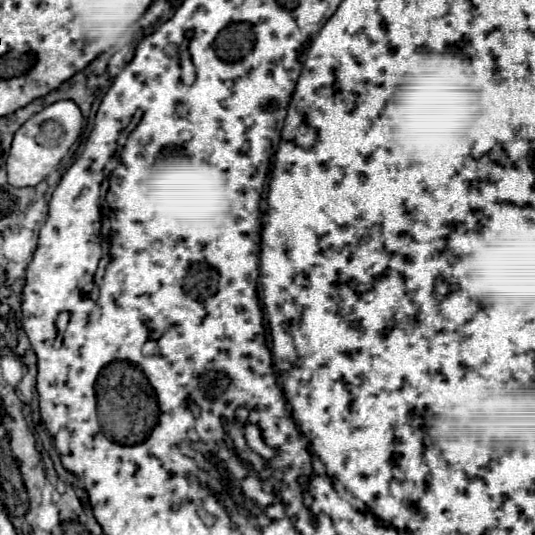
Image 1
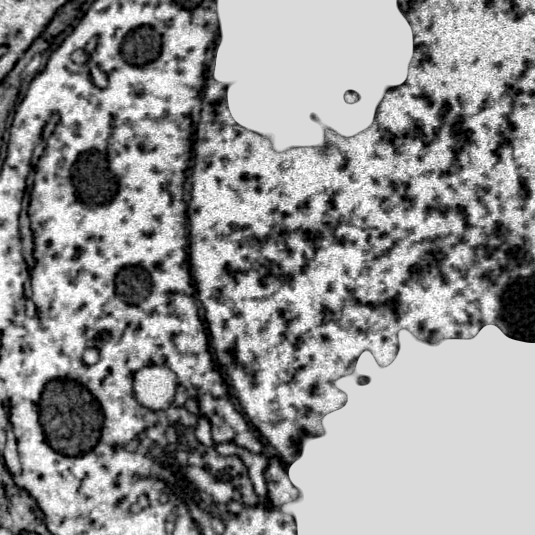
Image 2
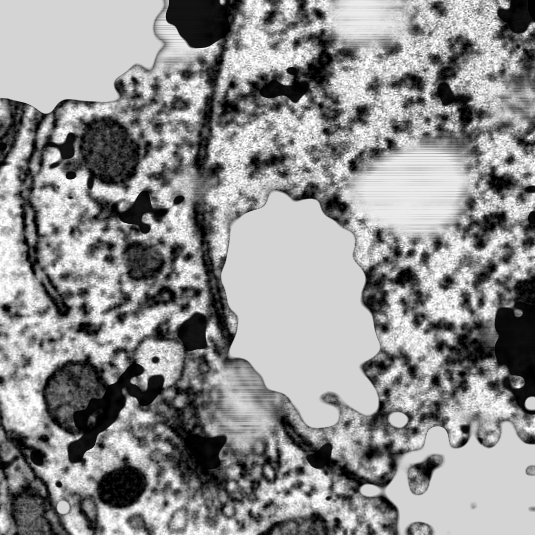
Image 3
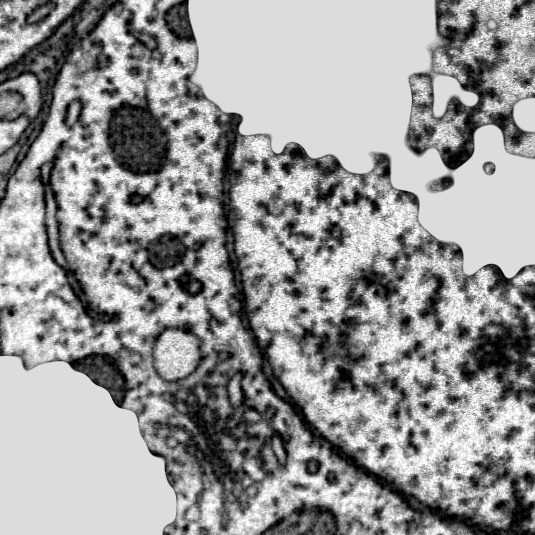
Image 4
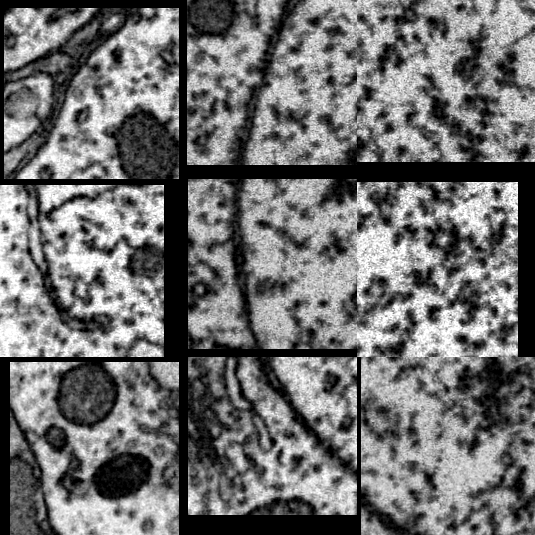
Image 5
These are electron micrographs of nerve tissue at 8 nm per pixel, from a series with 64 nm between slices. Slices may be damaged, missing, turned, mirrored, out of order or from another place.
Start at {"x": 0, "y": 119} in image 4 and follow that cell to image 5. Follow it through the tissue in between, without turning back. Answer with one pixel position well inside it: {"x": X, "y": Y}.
{"x": 18, "y": 111}

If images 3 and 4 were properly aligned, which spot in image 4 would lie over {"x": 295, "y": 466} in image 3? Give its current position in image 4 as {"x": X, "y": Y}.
{"x": 309, "y": 462}

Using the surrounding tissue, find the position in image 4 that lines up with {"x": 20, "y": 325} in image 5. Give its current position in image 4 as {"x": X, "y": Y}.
{"x": 46, "y": 325}

